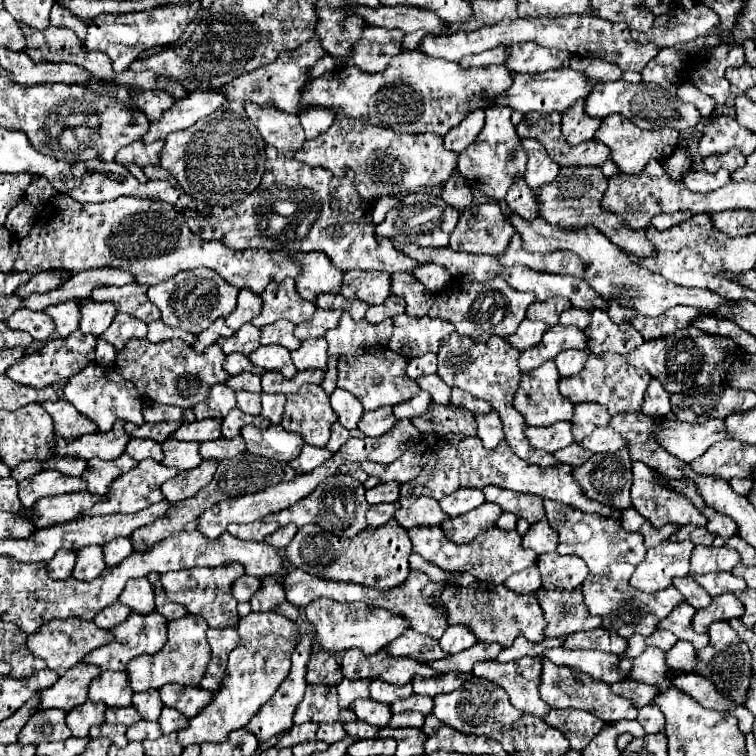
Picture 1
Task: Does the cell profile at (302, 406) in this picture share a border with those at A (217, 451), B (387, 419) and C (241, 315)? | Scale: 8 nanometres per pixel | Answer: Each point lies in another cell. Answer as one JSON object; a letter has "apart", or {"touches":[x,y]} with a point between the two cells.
{"A":"apart","B":"apart","C":"apart"}

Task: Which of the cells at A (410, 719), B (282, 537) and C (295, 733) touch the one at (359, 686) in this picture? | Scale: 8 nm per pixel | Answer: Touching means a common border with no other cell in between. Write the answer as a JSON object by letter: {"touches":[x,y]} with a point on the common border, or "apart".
{"A":"apart","B":"apart","C":"apart"}

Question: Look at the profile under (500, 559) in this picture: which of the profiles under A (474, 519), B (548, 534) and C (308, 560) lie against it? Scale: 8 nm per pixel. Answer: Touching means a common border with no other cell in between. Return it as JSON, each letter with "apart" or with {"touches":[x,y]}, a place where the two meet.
{"A":{"touches":[465,543]},"B":{"touches":[527,548]},"C":{"touches":[410,540]}}

